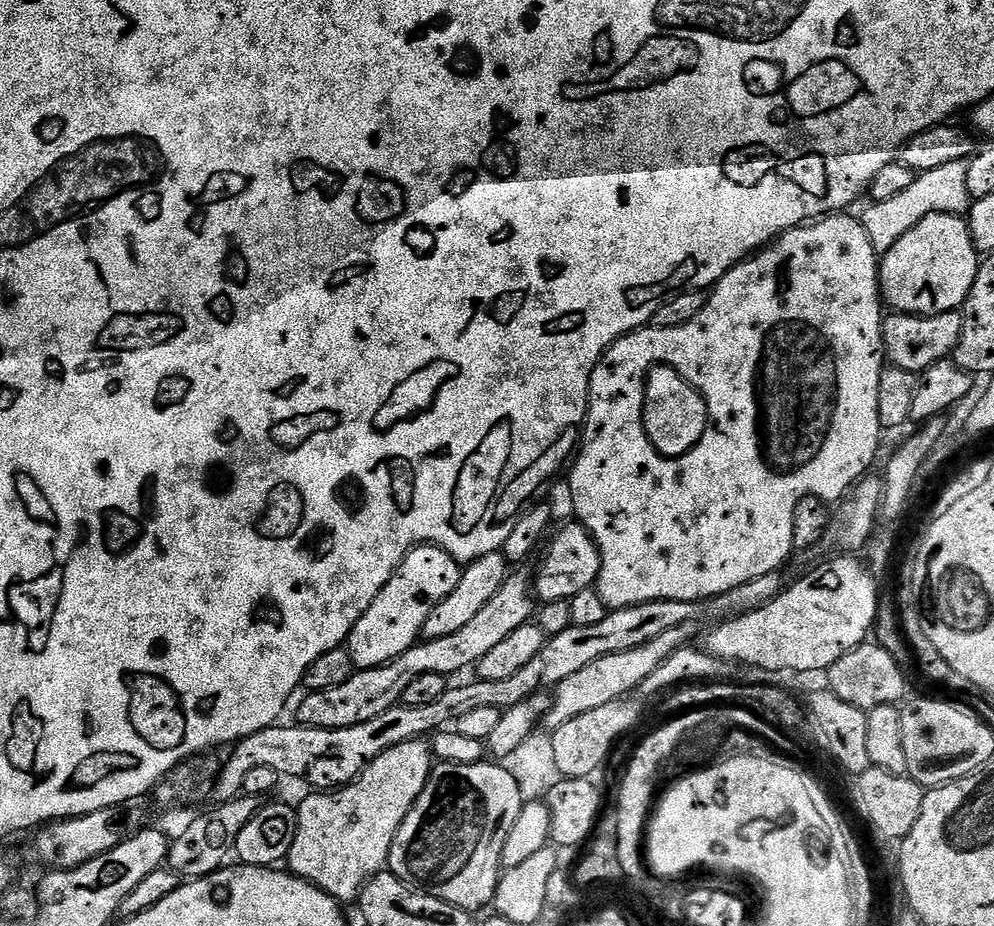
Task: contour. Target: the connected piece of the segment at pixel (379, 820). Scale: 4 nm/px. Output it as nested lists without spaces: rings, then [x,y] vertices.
[[[427,739],[402,742],[378,754],[352,783],[306,797],[298,804],[296,837],[288,851],[287,871],[309,880],[341,905],[359,901],[368,879],[385,871],[394,838],[432,777],[433,767]]]

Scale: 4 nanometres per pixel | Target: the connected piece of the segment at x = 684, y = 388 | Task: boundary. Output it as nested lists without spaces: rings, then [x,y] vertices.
[[[660,362],[645,377],[640,419],[656,452],[676,459],[686,455],[701,440],[708,428],[708,407],[696,388],[689,386],[672,367]]]

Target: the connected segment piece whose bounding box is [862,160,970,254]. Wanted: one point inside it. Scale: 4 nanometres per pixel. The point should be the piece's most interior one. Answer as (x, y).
(944, 190)

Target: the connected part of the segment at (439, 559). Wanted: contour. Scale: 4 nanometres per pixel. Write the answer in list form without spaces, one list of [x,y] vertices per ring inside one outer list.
[[[421,544],[419,548],[412,549],[390,582],[386,582],[378,598],[374,598],[370,610],[358,618],[347,638],[346,647],[357,669],[382,668],[417,643],[421,639],[426,618],[430,618],[434,606],[438,606],[438,602],[446,599],[458,586],[461,571],[461,561],[433,544]]]

